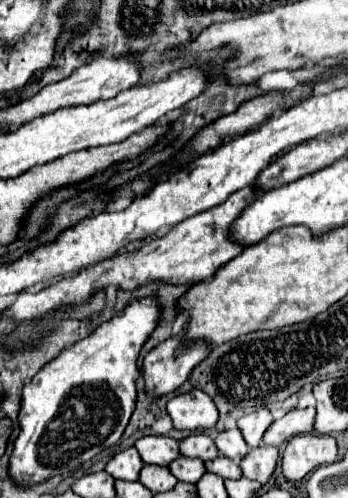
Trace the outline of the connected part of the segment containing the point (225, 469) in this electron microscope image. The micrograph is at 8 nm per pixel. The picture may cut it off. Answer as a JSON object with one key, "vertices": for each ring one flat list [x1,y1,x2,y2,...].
{"vertices":[[217,457,213,461,205,463,205,469,223,477,223,479,239,479,241,477,241,467,235,465,231,459,227,457]]}

